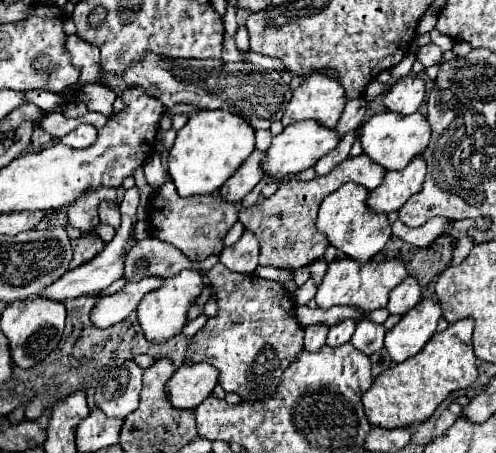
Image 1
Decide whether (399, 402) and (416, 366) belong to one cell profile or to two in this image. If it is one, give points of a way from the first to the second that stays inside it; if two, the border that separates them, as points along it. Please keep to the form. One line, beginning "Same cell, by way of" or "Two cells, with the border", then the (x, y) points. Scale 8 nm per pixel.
Same cell, by way of (405, 390)

